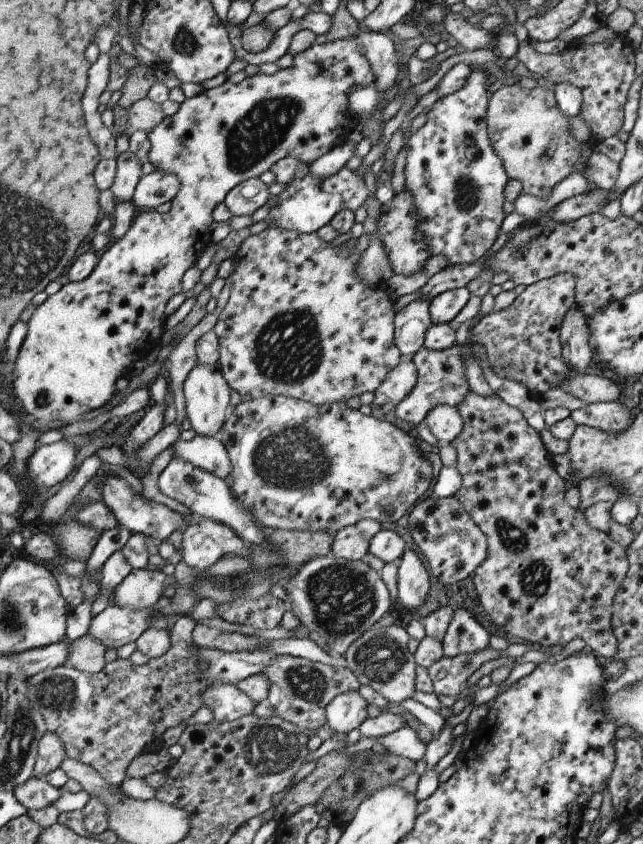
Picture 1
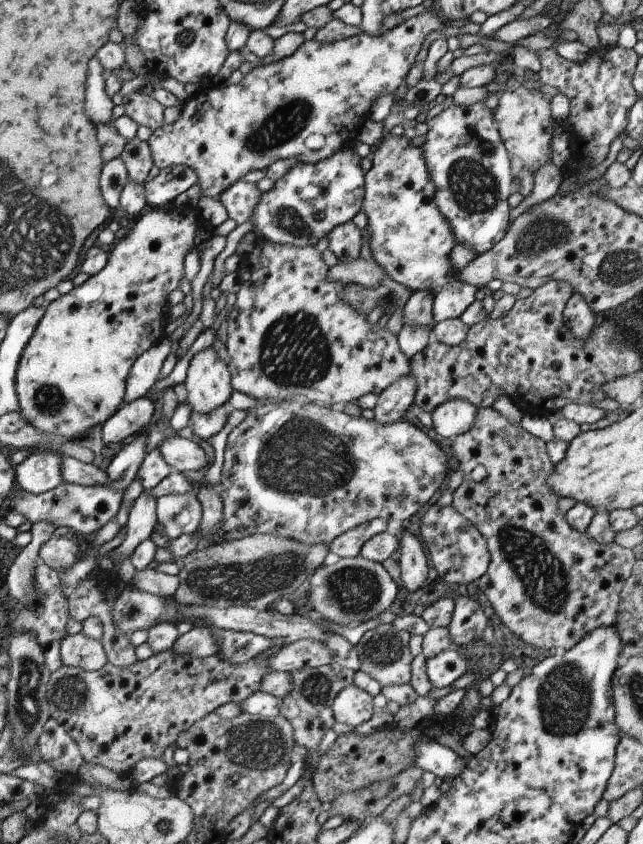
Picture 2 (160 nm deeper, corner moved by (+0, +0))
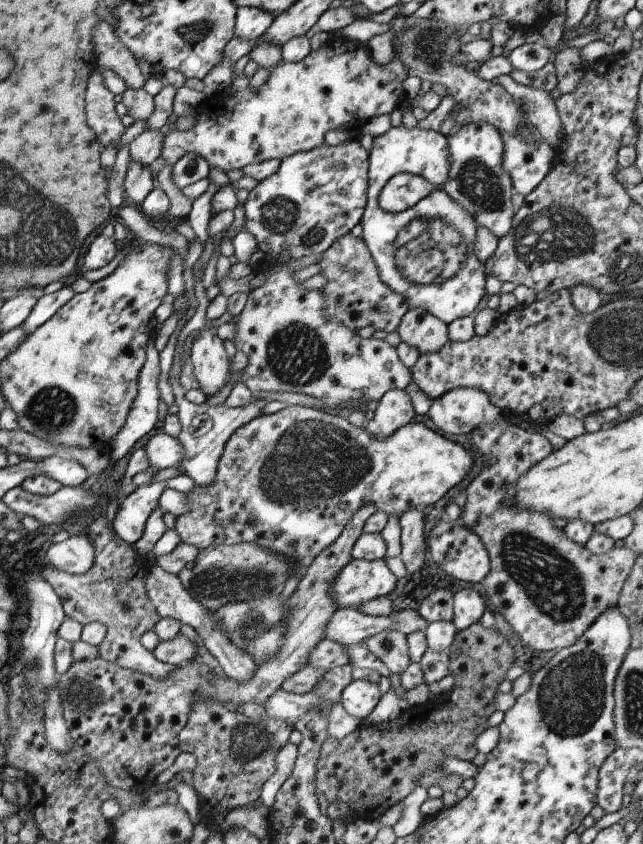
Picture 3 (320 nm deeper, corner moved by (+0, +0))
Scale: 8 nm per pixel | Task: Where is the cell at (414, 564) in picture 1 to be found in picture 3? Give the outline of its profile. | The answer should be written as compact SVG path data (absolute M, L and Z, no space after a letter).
M422 508L410 509L399 518L401 528L401 559L408 573L416 572L424 564L428 544L424 538L424 513Z

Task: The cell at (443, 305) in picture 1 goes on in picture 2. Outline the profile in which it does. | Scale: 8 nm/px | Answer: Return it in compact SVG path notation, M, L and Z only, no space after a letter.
M386 135L372 154L366 171L366 196L364 214L368 223L365 226L370 238L370 250L374 262L382 268L386 276L396 282L404 283L412 291L431 288L433 294L433 315L435 322L458 318L476 300L476 286L457 277L456 269L451 267L450 258L458 250L457 234L454 234L449 219L441 213L437 205L437 186L430 178L426 166L425 151L417 147L405 135Z

